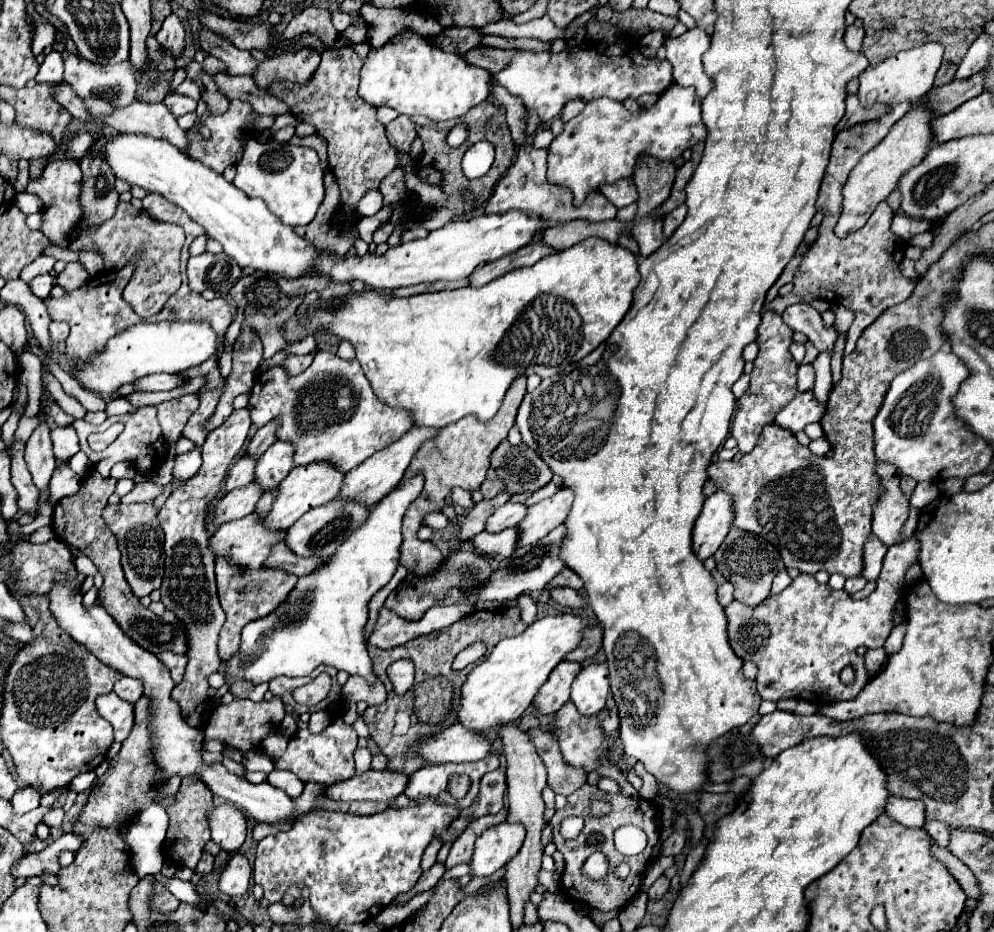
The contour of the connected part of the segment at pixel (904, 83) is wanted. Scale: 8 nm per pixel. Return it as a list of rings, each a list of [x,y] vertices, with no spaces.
[[[937,41],[907,49],[897,53],[895,57],[889,57],[877,65],[869,65],[865,71],[859,73],[859,99],[863,107],[871,107],[873,103],[881,101],[881,103],[901,103],[901,101],[917,101],[921,95],[925,95],[927,91],[933,89],[933,79],[935,73],[941,65],[943,59],[943,45]]]

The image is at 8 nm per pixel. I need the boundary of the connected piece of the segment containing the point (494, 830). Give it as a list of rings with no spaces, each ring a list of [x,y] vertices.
[[[499,823],[487,829],[475,843],[469,867],[471,877],[489,877],[511,859],[525,837],[525,829],[519,823]]]

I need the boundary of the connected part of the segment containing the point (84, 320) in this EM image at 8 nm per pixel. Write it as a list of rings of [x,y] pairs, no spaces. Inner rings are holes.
[[[135,259],[129,261],[125,267],[121,267],[119,271],[101,271],[99,275],[91,277],[89,283],[85,283],[83,287],[69,291],[63,299],[47,297],[47,307],[51,307],[51,317],[55,321],[65,321],[71,327],[65,355],[73,363],[87,363],[91,355],[103,351],[105,343],[111,337],[123,333],[123,329],[129,329],[131,325],[141,323],[141,317],[133,311],[133,307],[121,295],[133,271],[135,271]]]

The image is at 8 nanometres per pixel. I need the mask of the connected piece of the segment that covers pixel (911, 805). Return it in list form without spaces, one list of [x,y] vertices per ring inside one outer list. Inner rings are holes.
[[[889,797],[885,813],[905,827],[923,827],[925,823],[925,807],[919,801]]]

